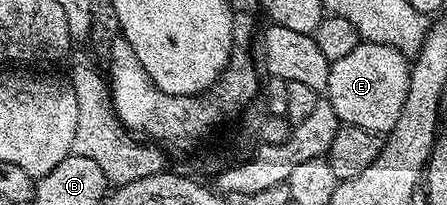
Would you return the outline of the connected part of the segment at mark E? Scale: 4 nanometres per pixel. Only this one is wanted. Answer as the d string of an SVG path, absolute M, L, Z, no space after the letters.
M361 40L350 55L332 62L326 99L330 107L334 107L334 115L338 115L345 126L386 135L394 123L398 123L398 115L402 115L402 103L406 103L411 74L409 58L401 49Z

